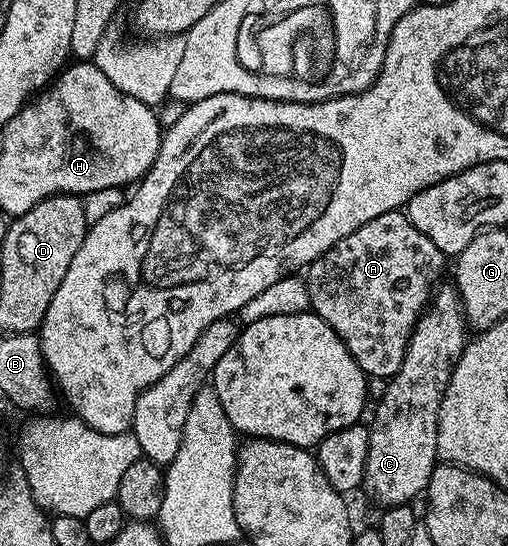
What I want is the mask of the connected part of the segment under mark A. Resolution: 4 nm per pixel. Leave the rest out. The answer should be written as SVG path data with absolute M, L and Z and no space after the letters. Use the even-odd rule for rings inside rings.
M401 210L383 212L383 216L375 216L375 220L367 220L367 224L355 228L355 232L351 232L351 236L343 236L343 240L339 240L336 246L323 252L317 259L309 263L305 278L305 287L309 289L309 305L312 313L319 315L337 333L339 340L343 340L347 352L351 352L355 364L359 364L359 368L366 376L370 379L388 380L395 372L399 372L399 364L403 364L403 356L407 356L407 344L413 335L413 326L420 320L421 313L429 305L431 295L439 282L437 277L440 276L445 262L447 262L446 254L439 248L435 248L435 244L431 244L431 240L427 240L427 236L423 236L423 232L419 232L419 228L415 228L415 224L411 224L408 213Z

